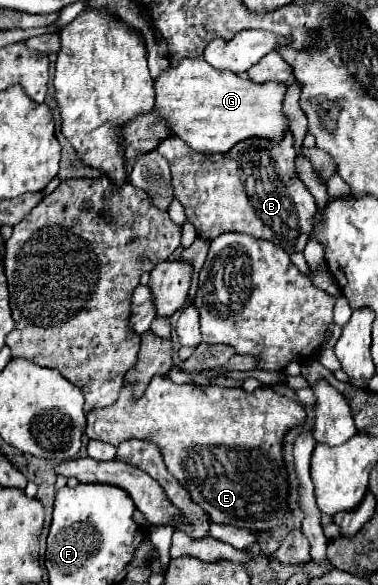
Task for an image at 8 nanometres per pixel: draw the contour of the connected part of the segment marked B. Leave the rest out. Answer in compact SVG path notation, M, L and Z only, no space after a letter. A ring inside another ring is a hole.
M285 131L279 141L251 137L251 139L239 141L227 153L201 155L201 153L191 153L191 149L187 149L187 145L183 145L183 141L179 141L177 137L167 137L157 145L157 153L169 161L171 185L173 185L175 197L183 203L185 215L195 225L201 239L211 241L219 233L237 231L237 233L247 233L255 239L267 239L277 247L285 249L287 253L295 253L295 251L303 251L305 243L309 241L317 205L313 195L307 191L307 187L295 173L297 155L295 155L293 141L295 139L291 131Z

